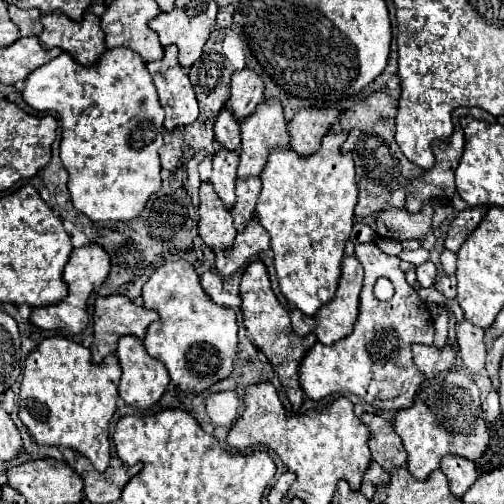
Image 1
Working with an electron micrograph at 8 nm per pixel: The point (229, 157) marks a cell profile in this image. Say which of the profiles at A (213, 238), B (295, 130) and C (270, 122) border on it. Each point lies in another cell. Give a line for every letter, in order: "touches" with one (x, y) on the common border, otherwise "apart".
A: touches (218, 195)
B: apart
C: touches (238, 164)

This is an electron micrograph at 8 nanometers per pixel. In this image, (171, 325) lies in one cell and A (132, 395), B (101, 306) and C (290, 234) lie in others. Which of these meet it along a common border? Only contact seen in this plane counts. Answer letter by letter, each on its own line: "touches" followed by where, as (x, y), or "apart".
A: touches (157, 359)
B: touches (151, 322)
C: apart

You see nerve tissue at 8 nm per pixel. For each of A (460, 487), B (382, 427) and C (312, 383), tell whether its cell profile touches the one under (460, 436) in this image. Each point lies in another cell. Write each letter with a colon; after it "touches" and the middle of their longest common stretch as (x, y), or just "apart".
A: touches (457, 455)
B: touches (401, 442)
C: touches (412, 401)

